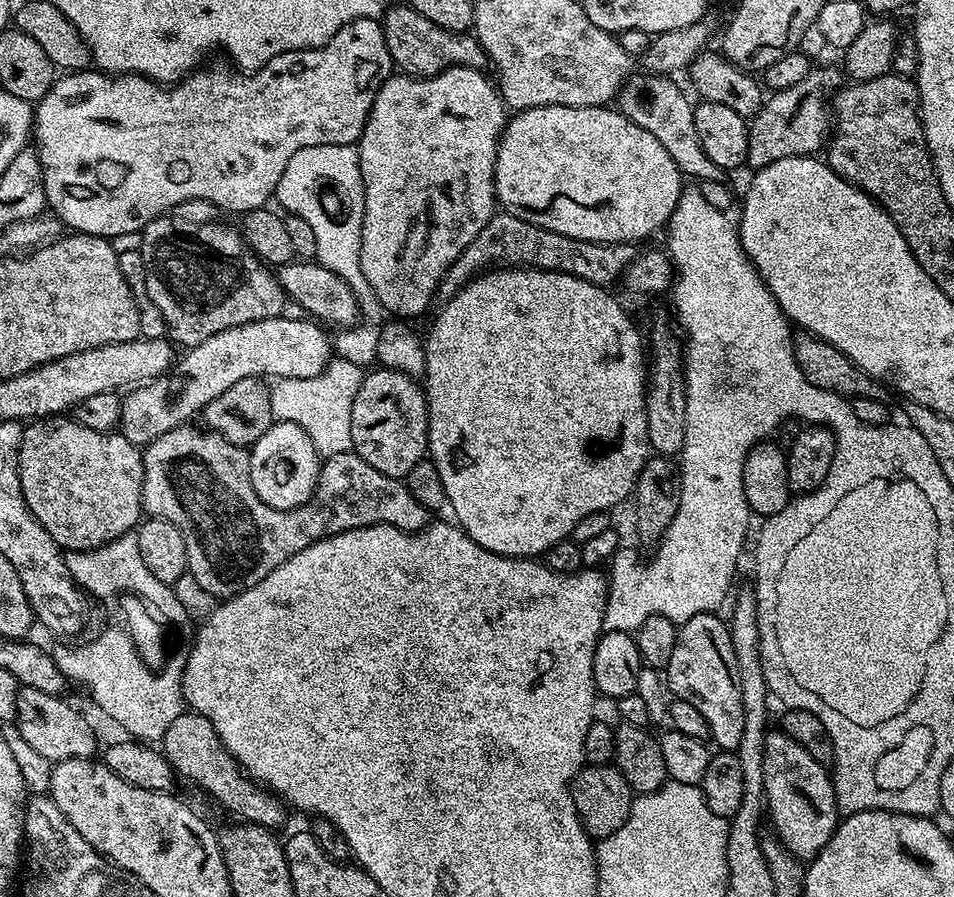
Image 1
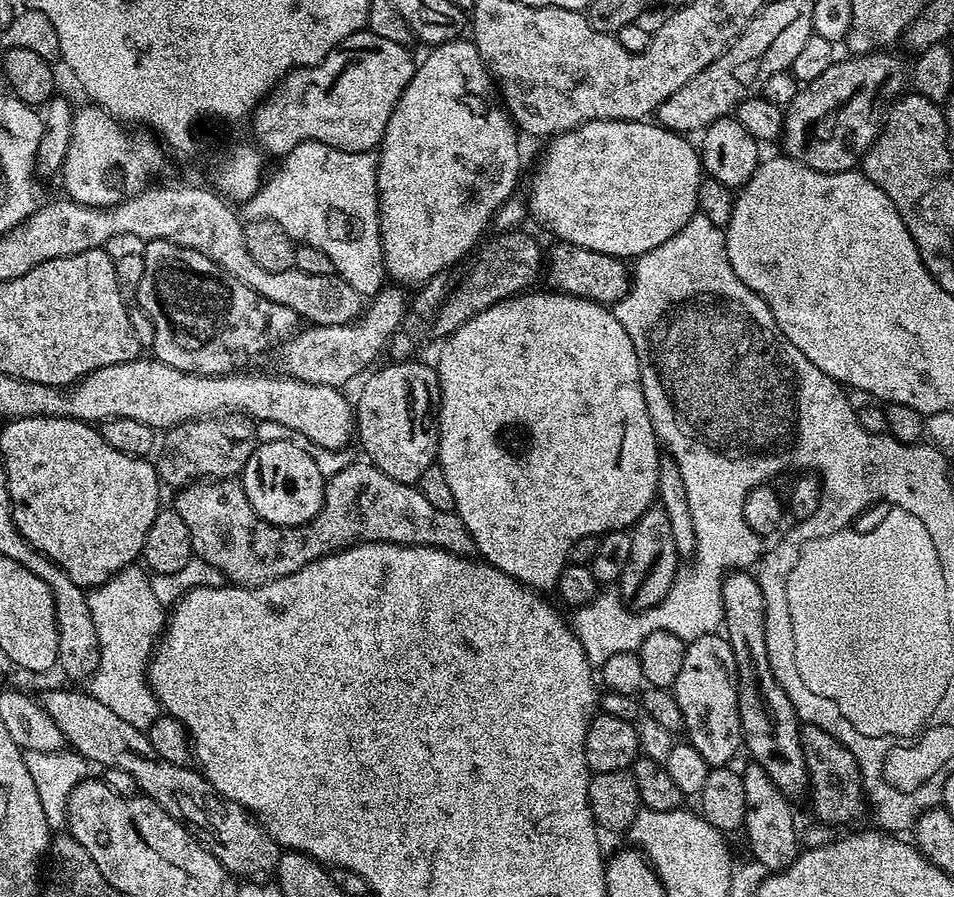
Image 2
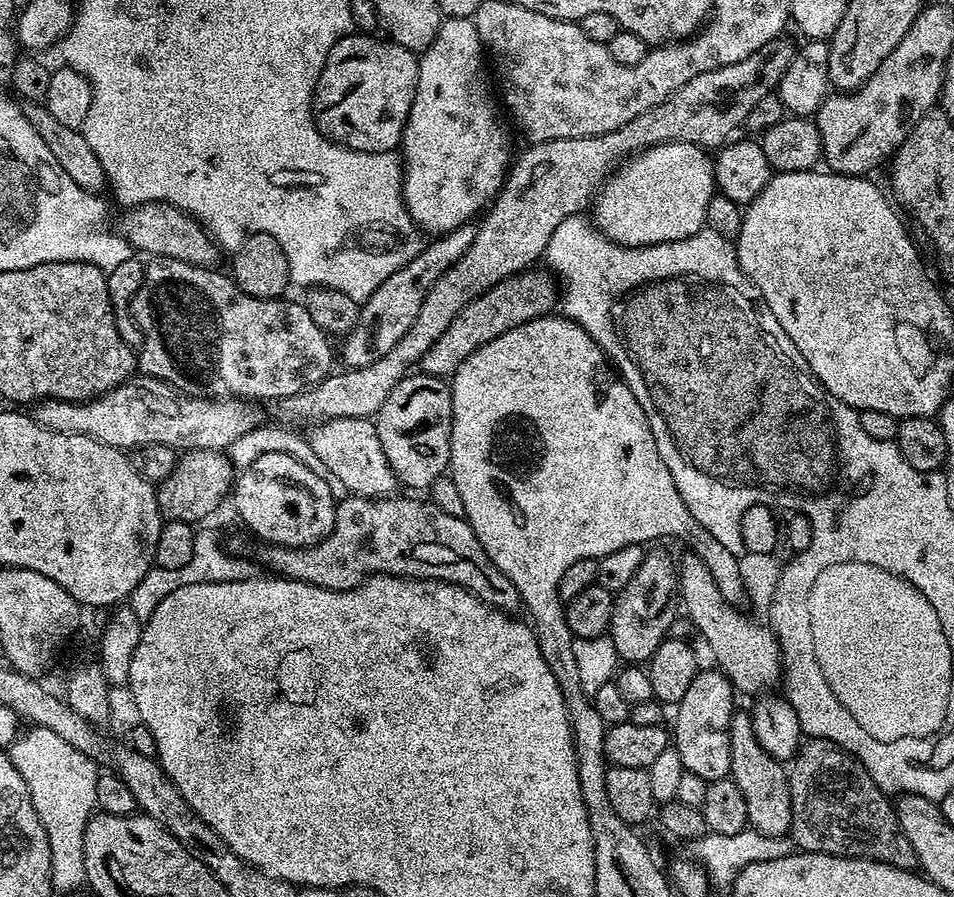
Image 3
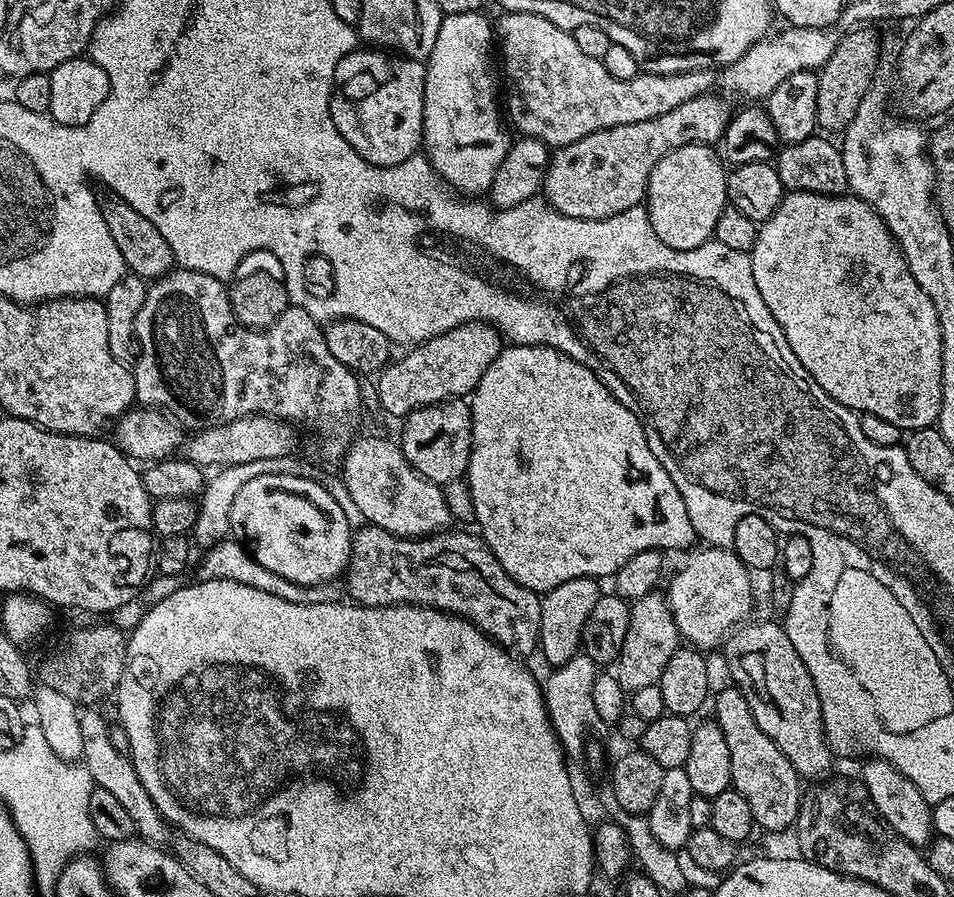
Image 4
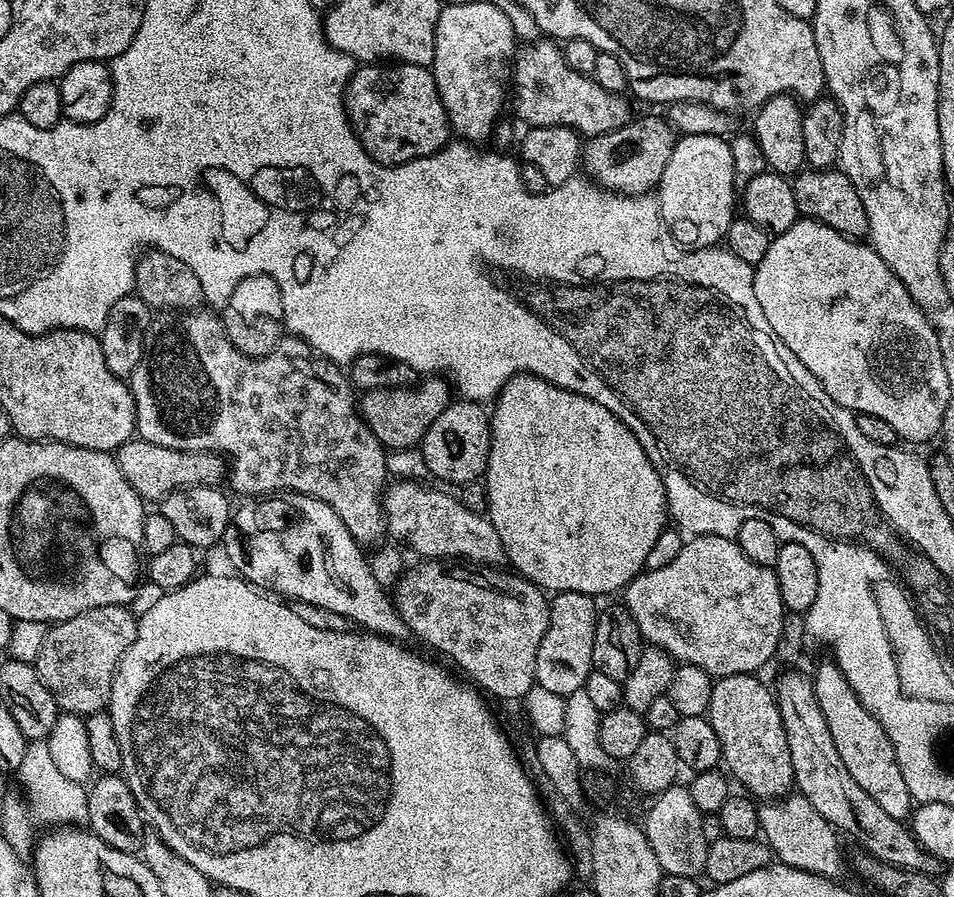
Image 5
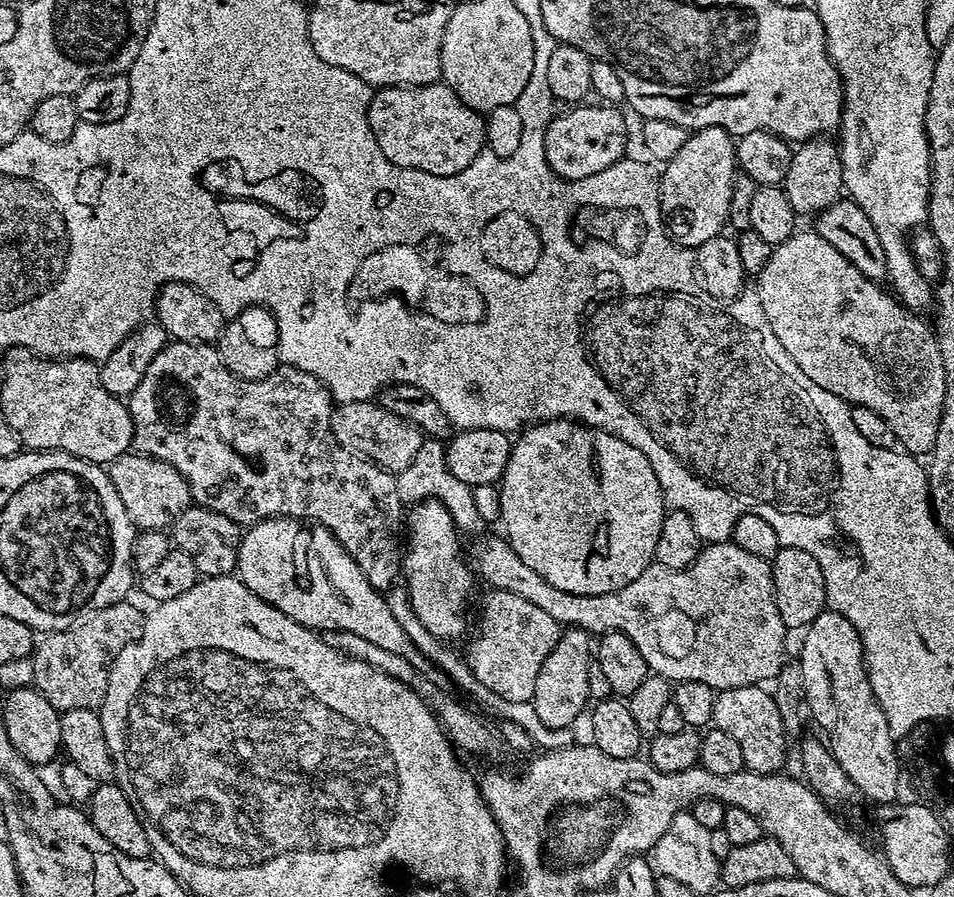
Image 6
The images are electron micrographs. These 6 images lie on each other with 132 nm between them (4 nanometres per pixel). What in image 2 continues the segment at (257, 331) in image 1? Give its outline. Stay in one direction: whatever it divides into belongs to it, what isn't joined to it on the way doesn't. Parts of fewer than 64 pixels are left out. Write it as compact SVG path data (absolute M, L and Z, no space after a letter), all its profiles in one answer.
M385 286L371 297L370 303L367 305L366 311L359 318L352 321L350 324L339 324L338 326L304 326L297 331L296 335L291 336L289 340L285 340L279 345L278 353L280 352L280 364L283 375L292 376L295 380L302 382L310 382L311 384L321 384L322 386L330 386L331 388L343 389L344 384L348 384L363 368L371 369L377 363L380 352L387 349L388 342L391 340L394 333L401 331L400 324L406 320L406 313L410 308L410 300L406 295L405 289L400 286Z

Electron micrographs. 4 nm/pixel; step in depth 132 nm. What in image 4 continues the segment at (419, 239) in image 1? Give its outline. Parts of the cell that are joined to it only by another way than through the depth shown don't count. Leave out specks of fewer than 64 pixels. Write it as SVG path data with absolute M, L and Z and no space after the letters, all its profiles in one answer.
M447 14L440 23L438 42L434 42L434 50L428 55L424 70L423 151L445 185L468 198L487 193L489 186L494 182L494 174L498 166L502 166L502 158L506 158L510 147L509 129L502 119L502 104L501 101L500 104L496 101L498 76L497 73L496 76L492 73L492 56L494 60L494 28L490 20L488 24L484 14Z

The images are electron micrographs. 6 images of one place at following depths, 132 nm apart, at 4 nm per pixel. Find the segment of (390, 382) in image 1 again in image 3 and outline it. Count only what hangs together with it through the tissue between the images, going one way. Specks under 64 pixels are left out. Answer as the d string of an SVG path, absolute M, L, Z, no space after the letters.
M423 374L403 376L390 390L390 398L376 411L374 423L382 454L405 489L426 490L434 478L448 472L450 430L452 429L452 389L447 379Z

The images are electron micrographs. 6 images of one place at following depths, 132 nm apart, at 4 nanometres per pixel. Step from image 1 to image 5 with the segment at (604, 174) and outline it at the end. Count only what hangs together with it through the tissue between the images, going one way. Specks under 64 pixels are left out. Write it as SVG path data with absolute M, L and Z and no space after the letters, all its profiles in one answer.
M681 135L672 147L670 162L666 162L666 170L662 170L662 178L658 185L658 199L661 218L675 243L688 250L719 245L734 219L732 203L735 200L737 203L738 200L734 158L730 158L729 141L723 136Z

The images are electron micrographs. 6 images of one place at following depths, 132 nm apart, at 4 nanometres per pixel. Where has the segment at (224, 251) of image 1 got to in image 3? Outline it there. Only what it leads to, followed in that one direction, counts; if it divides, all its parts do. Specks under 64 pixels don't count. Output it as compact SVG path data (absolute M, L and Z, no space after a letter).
M163 258L153 259L144 269L142 286L138 294L134 294L132 303L132 316L136 320L136 325L142 330L144 341L138 349L138 368L145 376L153 376L162 382L171 384L185 396L202 396L205 398L239 398L261 402L260 400L273 400L279 402L285 396L293 396L299 392L304 392L308 388L320 384L333 371L332 356L334 360L334 348L331 348L329 337L318 326L314 326L314 318L310 318L308 311L304 309L303 303L296 304L289 298L277 298L275 300L263 300L254 298L246 294L236 285L231 275L224 276L212 268L200 268L197 264L187 264L181 260L165 260Z

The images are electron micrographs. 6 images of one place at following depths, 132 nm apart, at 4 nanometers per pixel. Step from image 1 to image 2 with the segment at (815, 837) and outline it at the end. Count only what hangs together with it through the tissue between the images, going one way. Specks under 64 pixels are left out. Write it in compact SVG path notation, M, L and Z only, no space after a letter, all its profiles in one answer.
M748 570L729 572L722 582L722 606L722 632L730 650L734 650L743 747L746 752L748 748L754 763L774 778L774 786L778 786L785 796L805 795L808 771L806 758L802 758L801 721L796 719L792 699L786 690L782 690L778 678L774 678L774 670L770 670L770 654L766 650L766 598L759 579Z

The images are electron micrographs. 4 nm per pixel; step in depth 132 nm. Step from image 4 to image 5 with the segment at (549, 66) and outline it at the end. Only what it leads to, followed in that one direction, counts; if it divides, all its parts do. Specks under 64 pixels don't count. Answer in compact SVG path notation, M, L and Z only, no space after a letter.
M548 38L525 43L517 51L514 57L514 92L515 88L516 116L533 128L562 126L581 137L591 138L613 132L630 119L623 95L602 90L602 86L598 86L591 76L574 70L566 62L561 45Z

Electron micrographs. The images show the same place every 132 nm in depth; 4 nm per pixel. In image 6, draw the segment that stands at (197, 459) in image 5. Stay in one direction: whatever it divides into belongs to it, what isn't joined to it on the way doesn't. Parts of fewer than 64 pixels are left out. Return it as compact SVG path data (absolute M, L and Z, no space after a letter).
M129 450L114 458L106 468L108 476L114 482L114 490L118 490L118 498L122 498L122 506L126 506L126 514L130 514L132 523L137 529L167 529L193 503L190 486L174 466L156 460L153 456L141 456L135 450Z

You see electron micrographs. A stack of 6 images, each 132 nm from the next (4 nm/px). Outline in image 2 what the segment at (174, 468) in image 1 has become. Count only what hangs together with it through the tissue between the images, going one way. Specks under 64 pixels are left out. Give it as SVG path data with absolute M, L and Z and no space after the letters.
M353 462L347 464L338 474L327 477L324 482L324 501L320 513L309 524L293 528L279 528L270 522L261 520L260 515L250 506L250 498L246 498L243 483L239 479L209 479L207 482L192 482L175 493L174 507L176 513L186 522L190 530L192 551L197 557L205 560L224 575L229 585L238 588L257 588L270 580L294 574L302 570L310 562L332 552L341 552L344 548L353 548L355 544L370 542L390 542L392 544L413 544L427 548L441 548L453 552L455 556L471 557L474 552L470 530L455 512L437 510L426 498L422 498L420 489L398 482L390 478L390 474L382 474L370 462Z

